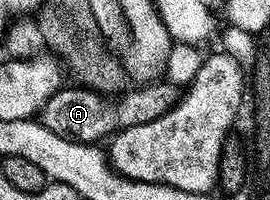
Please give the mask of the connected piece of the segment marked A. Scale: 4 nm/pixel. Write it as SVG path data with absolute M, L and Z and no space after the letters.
M168 81L150 82L127 89L116 100L79 85L72 86L61 87L45 102L39 112L39 120L55 135L83 144L96 144L121 129L152 122L174 107L183 94L182 86Z

